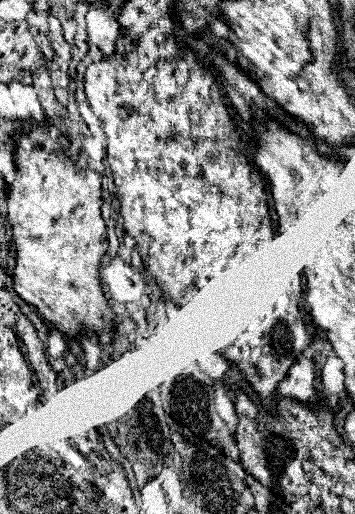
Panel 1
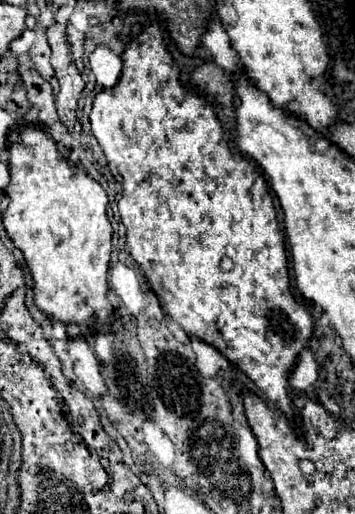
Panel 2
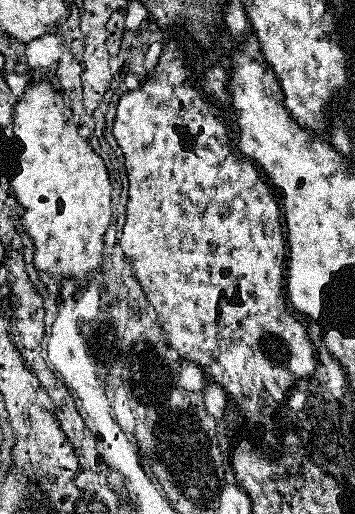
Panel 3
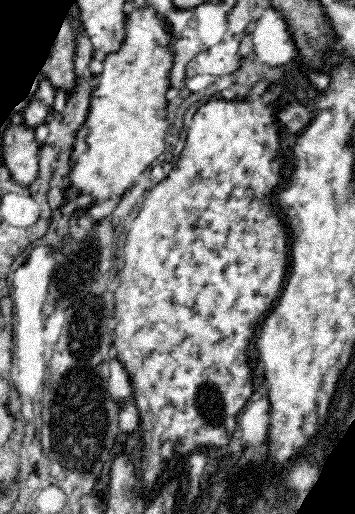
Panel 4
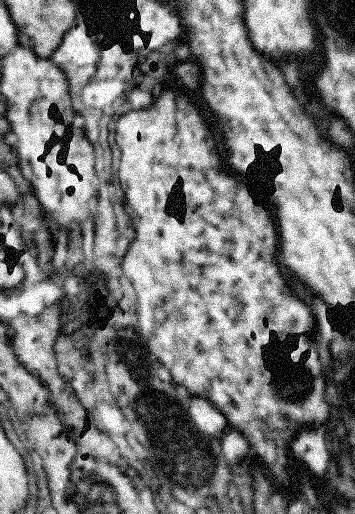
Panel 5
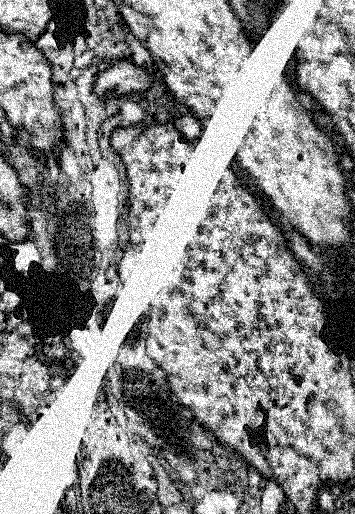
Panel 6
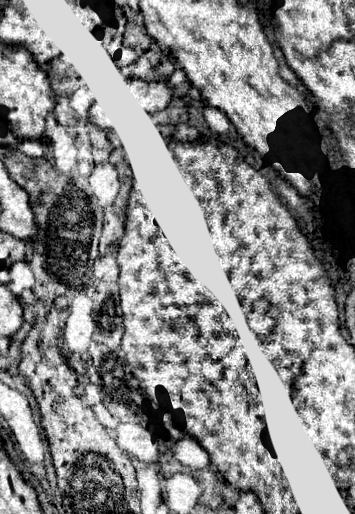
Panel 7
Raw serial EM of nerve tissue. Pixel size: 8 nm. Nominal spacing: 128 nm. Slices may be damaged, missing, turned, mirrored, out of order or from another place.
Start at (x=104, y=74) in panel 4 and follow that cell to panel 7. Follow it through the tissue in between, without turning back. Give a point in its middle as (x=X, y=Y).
(x=9, y=83)

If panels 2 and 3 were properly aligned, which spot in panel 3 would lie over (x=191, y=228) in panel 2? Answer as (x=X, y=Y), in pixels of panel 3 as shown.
(x=195, y=230)

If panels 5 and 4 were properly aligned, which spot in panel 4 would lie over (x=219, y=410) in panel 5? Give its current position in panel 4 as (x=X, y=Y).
(x=130, y=408)

